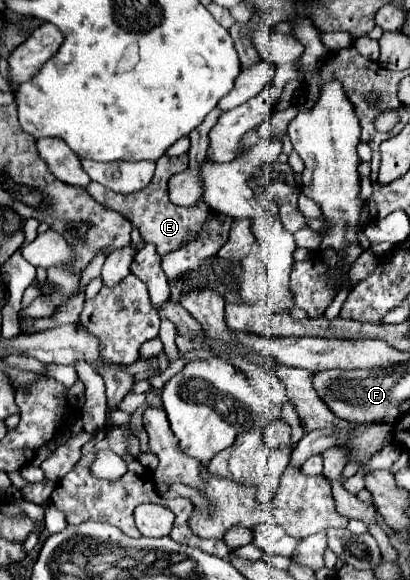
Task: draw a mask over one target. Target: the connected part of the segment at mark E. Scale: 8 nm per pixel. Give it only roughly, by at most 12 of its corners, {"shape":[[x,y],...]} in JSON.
{"shape":[[188,155],[160,157],[146,189],[122,195],[98,183],[86,191],[120,211],[164,257],[196,241],[210,209],[180,207],[168,181]]}

